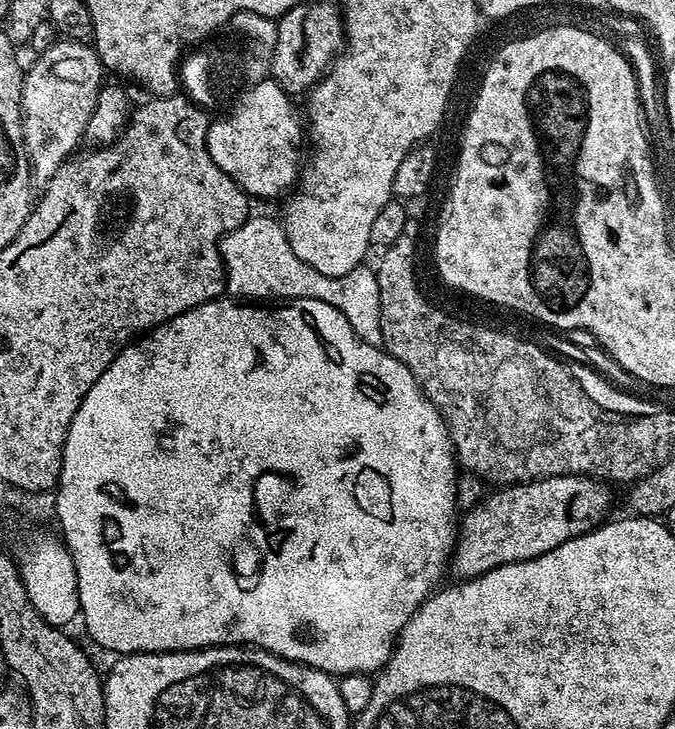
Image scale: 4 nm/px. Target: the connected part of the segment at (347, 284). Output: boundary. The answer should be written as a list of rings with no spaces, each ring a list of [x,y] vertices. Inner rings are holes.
[[[249,215],[230,234],[220,239],[220,256],[224,260],[224,279],[226,281],[226,292],[232,298],[251,298],[256,302],[287,302],[290,300],[301,300],[302,298],[314,298],[318,302],[326,302],[334,306],[350,322],[352,329],[366,342],[380,346],[382,345],[382,318],[380,317],[380,287],[375,271],[368,266],[361,266],[350,270],[345,276],[327,276],[318,274],[314,266],[302,262],[294,250],[290,250],[290,242],[284,233],[283,223],[279,219],[271,220],[268,216]]]

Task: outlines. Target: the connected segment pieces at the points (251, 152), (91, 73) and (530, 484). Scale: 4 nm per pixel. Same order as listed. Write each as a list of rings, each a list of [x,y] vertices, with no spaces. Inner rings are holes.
[[[265,78],[251,85],[235,101],[236,109],[229,116],[213,119],[208,125],[210,158],[249,197],[261,196],[264,200],[283,197],[297,183],[302,171],[300,143],[306,140],[306,124],[301,109],[299,112],[292,100],[275,80]]]
[[[63,38],[57,39],[50,50],[39,53],[35,59],[32,69],[24,72],[20,114],[30,176],[37,185],[43,186],[81,147],[86,122],[90,122],[90,114],[94,114],[102,87],[102,65],[95,47]]]
[[[555,476],[545,480],[529,480],[523,484],[509,484],[499,490],[489,491],[480,503],[467,509],[459,521],[456,545],[450,557],[451,571],[456,571],[461,581],[473,580],[474,577],[486,574],[498,566],[538,558],[562,546],[562,542],[592,531],[605,519],[608,492],[604,488],[607,487],[595,478]]]

